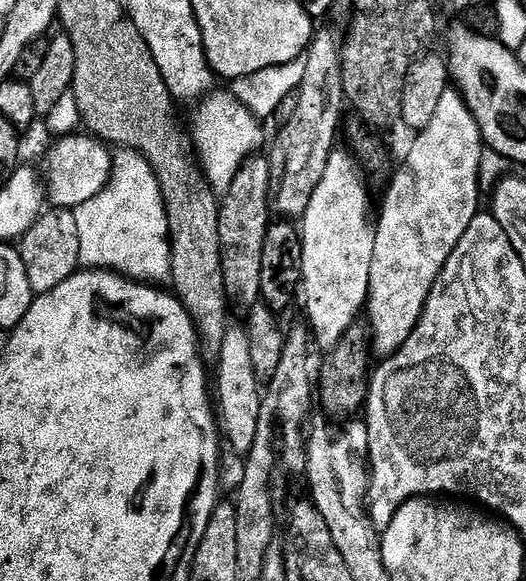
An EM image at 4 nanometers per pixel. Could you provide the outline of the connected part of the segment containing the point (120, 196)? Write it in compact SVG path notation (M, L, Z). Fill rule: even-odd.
M116 149L111 181L93 200L76 206L77 234L81 236L82 265L124 275L142 284L163 284L171 277L171 233L157 176L147 159L135 150Z

